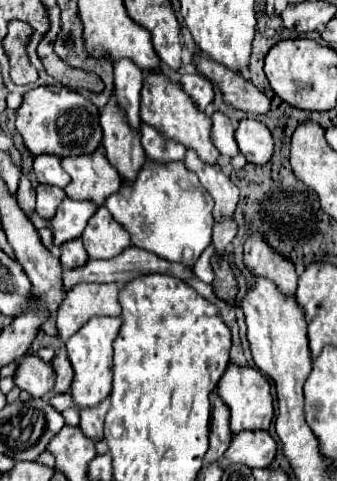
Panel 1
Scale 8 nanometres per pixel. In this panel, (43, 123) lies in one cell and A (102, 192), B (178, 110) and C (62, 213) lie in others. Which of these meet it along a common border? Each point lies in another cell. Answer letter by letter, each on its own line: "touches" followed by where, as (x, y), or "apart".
A: touches (81, 153)
B: apart
C: apart

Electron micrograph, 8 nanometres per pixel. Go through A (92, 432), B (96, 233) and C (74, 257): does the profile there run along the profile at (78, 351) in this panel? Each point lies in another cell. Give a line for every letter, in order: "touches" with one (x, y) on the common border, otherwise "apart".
A: touches (94, 405)
B: apart
C: apart

